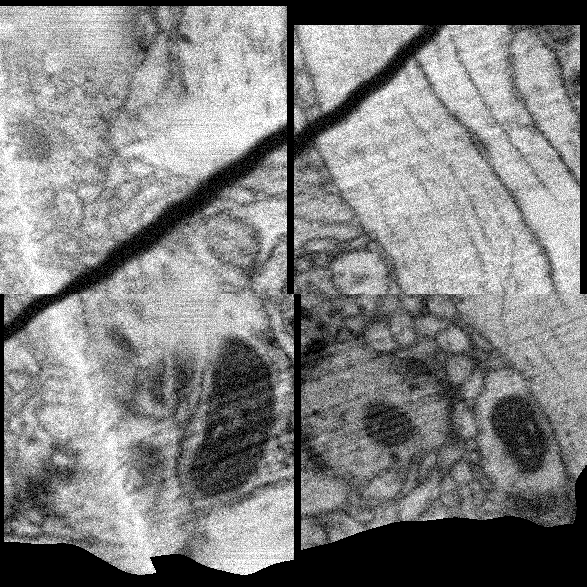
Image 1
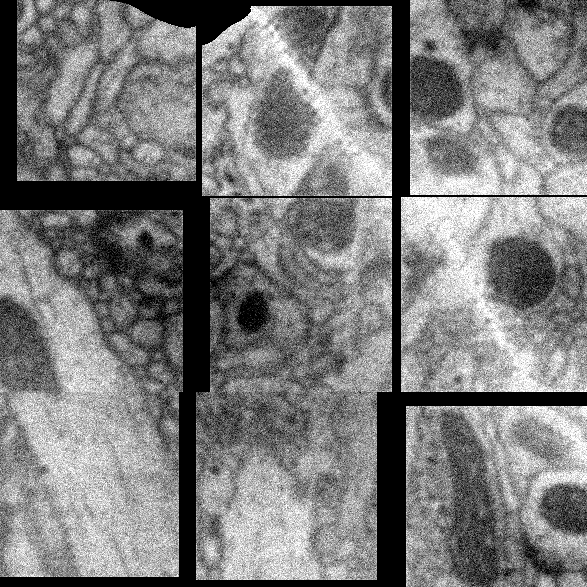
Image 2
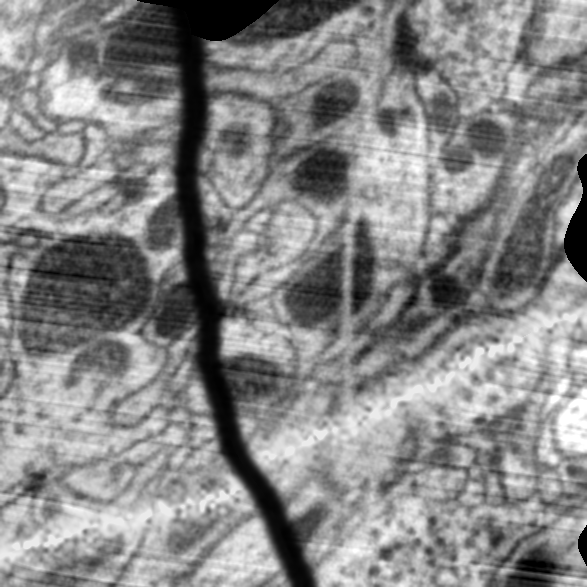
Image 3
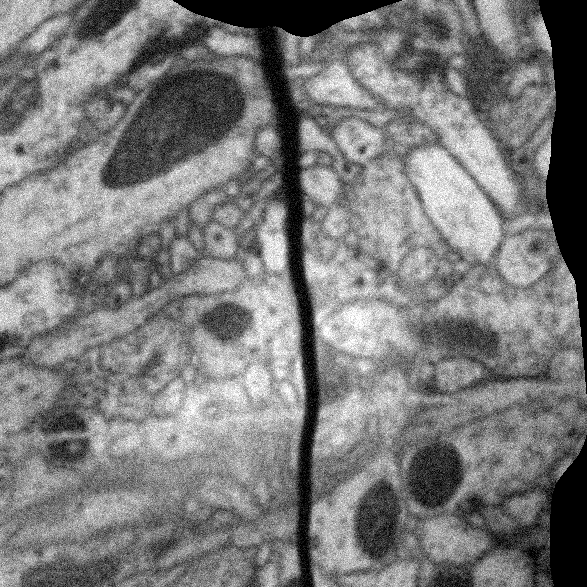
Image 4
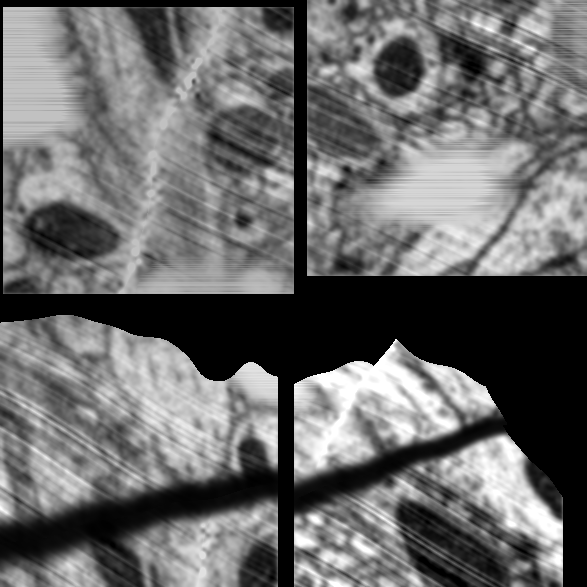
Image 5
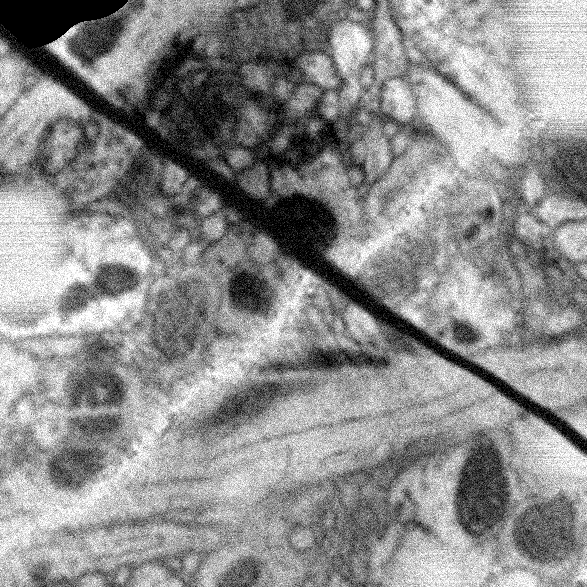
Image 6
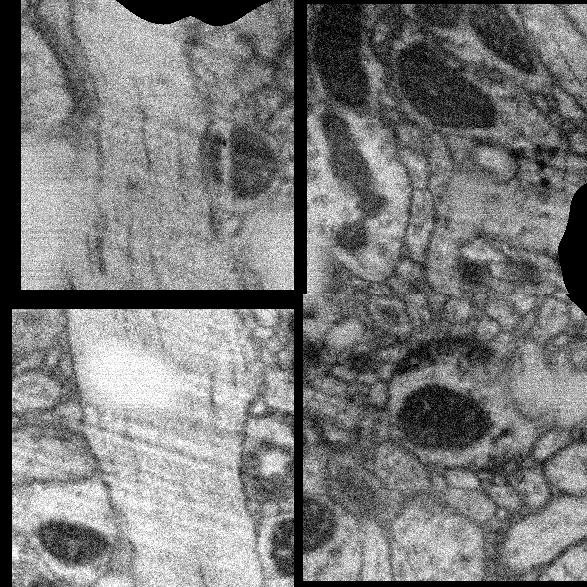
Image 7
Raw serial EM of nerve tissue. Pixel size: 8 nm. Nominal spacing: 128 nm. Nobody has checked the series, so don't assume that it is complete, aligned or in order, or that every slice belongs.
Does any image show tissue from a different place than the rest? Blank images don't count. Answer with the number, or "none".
3

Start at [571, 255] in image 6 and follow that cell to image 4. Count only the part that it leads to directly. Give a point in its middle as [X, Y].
[524, 257]

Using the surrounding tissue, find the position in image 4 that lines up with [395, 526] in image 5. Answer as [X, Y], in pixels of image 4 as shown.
[140, 182]

